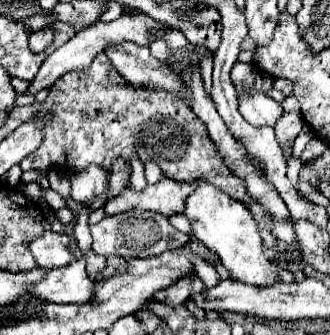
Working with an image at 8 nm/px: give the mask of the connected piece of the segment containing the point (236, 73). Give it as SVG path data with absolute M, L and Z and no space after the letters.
M237 61L235 65L233 65L233 69L231 69L231 81L239 81L239 83L253 83L253 79L255 79L255 67L253 67L253 63L241 63L241 61Z

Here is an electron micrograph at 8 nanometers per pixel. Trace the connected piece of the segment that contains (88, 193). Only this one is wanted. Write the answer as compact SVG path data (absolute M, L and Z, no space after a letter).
M87 167L81 173L71 173L71 197L77 203L91 203L95 197L109 193L109 175L101 167Z

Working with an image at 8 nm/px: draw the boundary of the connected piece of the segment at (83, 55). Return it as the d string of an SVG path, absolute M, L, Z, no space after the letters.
M133 13L133 15L121 15L119 19L111 21L111 23L103 23L97 21L91 27L75 33L75 37L71 37L65 45L61 45L59 49L55 49L41 65L39 73L35 75L35 79L31 81L29 89L25 95L37 95L41 89L47 89L55 83L57 77L61 77L67 71L83 71L91 65L91 61L95 59L97 53L101 53L105 49L107 43L121 43L121 41L133 41L137 45L149 45L149 31L161 31L165 25L157 23L153 19L149 19L149 15L141 15L141 13Z

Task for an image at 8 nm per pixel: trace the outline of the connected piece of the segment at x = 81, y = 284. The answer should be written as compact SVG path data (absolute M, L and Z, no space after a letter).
M85 257L73 261L67 267L59 267L47 273L45 279L41 279L37 285L31 287L31 291L51 303L91 303L95 297L93 281L89 279L85 271Z

